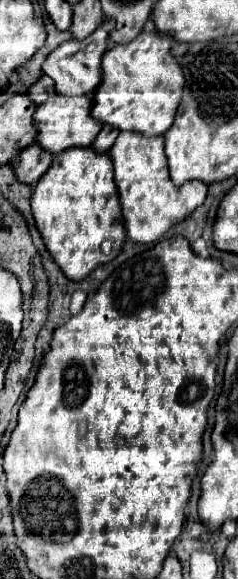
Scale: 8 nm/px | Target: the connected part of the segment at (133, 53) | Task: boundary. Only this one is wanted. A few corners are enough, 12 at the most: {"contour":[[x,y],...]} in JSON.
{"contour":[[169,35],[103,55],[93,119],[163,135],[183,93]]}

